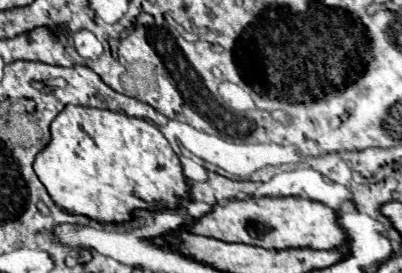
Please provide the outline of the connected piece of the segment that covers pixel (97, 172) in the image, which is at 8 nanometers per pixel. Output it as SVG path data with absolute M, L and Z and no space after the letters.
M68 105L62 113L56 115L50 131L52 139L46 149L38 153L34 161L34 171L52 201L68 213L84 215L102 225L114 225L132 221L134 211L138 209L180 209L184 205L182 199L190 197L190 185L182 173L178 155L174 153L162 131L150 121L128 117L124 113L112 113L108 109Z

